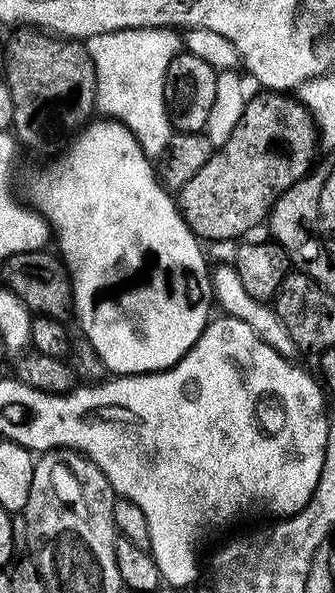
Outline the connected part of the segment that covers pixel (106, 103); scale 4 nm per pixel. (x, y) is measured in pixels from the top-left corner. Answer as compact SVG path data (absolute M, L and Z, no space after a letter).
M128 28L95 34L87 47L97 79L96 111L127 126L146 156L161 157L175 131L166 107L167 74L169 64L182 51L182 37L172 28Z

